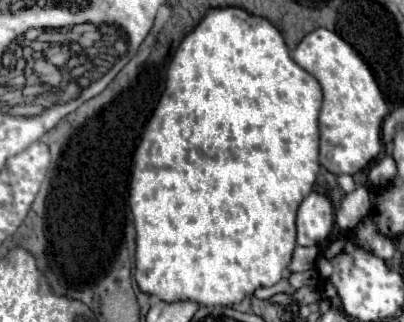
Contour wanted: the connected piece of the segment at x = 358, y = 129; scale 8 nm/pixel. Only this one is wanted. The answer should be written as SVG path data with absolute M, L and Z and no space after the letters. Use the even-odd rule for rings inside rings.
M316 28L292 50L298 66L310 72L322 86L324 102L318 118L320 164L332 174L356 174L382 152L382 122L388 116L386 100L364 60L336 32Z

